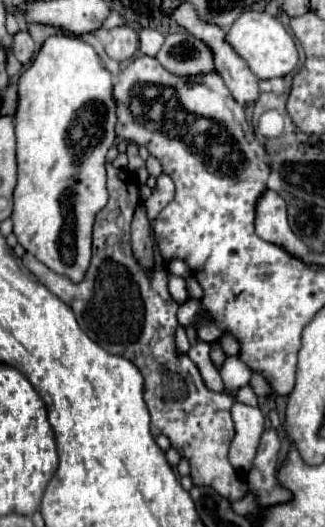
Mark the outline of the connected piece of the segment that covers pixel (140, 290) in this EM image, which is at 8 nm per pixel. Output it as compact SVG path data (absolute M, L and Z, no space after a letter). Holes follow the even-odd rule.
M107 164L107 190L109 202L95 218L93 256L81 282L71 282L69 278L49 270L31 252L25 252L21 262L53 294L61 294L59 298L73 308L81 330L95 344L105 348L109 354L125 356L141 370L145 378L143 398L151 414L151 434L165 434L171 440L171 446L175 446L181 456L189 458L193 484L211 486L223 498L235 502L247 492L247 482L243 482L239 472L235 472L227 460L227 450L235 436L231 406L237 402L237 390L249 384L253 370L241 358L229 356L223 366L223 376L229 376L229 380L225 380L225 390L217 394L205 388L199 370L189 356L175 362L157 360L153 356L155 344L175 334L179 326L179 304L175 304L167 292L167 268L161 264L145 270L131 252L131 218L139 204L139 186L135 178L127 170ZM205 440L213 440L213 444L205 444Z

